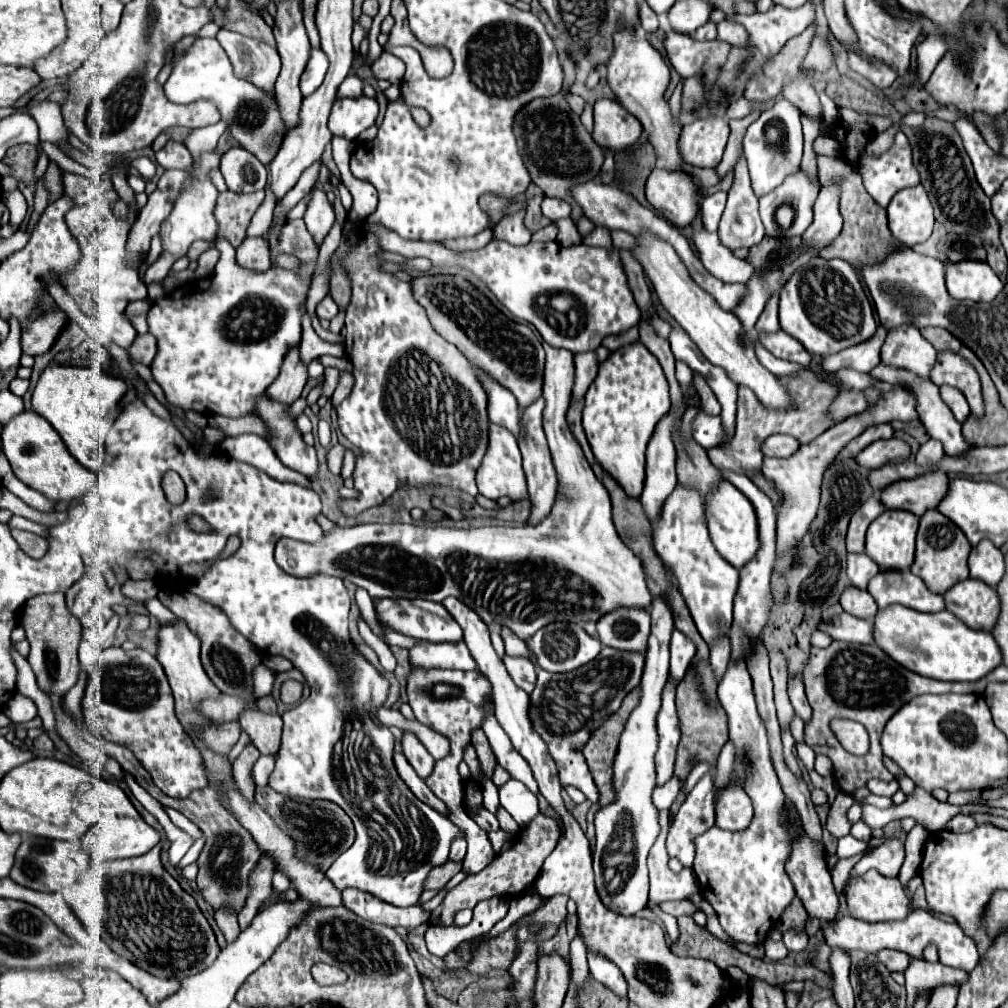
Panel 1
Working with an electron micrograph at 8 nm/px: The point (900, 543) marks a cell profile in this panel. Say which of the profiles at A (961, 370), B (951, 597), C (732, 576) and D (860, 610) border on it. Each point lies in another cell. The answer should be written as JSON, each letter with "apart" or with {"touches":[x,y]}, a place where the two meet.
{"A":"apart","B":"apart","C":"apart","D":"apart"}

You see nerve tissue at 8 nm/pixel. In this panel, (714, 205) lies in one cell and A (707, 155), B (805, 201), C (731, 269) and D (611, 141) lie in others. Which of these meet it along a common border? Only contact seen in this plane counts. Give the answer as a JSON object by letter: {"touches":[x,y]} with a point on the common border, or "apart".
{"A":"apart","B":"apart","C":{"touches":[703,223]},"D":"apart"}

